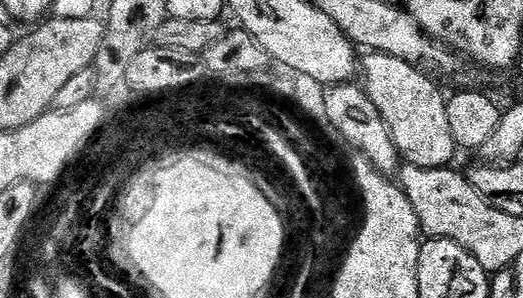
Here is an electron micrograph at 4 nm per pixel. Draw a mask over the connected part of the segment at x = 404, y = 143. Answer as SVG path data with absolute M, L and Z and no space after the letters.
M382 52L368 53L360 61L359 72L362 77L365 75L364 95L369 96L371 102L375 102L375 110L383 114L383 122L387 122L402 161L420 168L450 167L459 149L447 123L447 96L440 92L438 81L403 62L403 58L391 58Z

